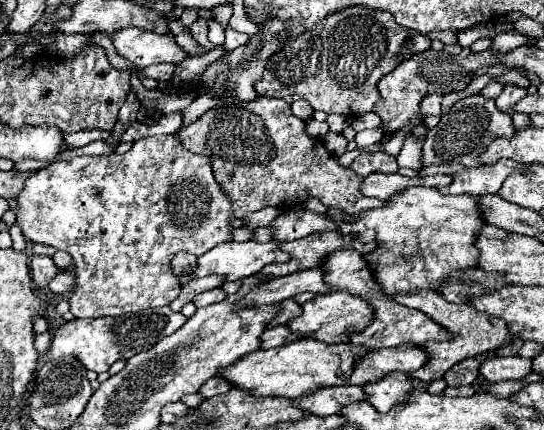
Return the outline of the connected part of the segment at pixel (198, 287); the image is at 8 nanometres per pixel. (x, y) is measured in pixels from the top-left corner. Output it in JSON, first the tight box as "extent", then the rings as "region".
{"extent":[171,275,223,311],"region":[[[218,275],[193,279],[188,284],[182,286],[179,295],[171,301],[171,309],[173,311],[181,311],[182,307],[191,302],[195,295],[213,289],[213,287],[221,287],[221,285],[223,285],[223,281],[219,279]]]}

